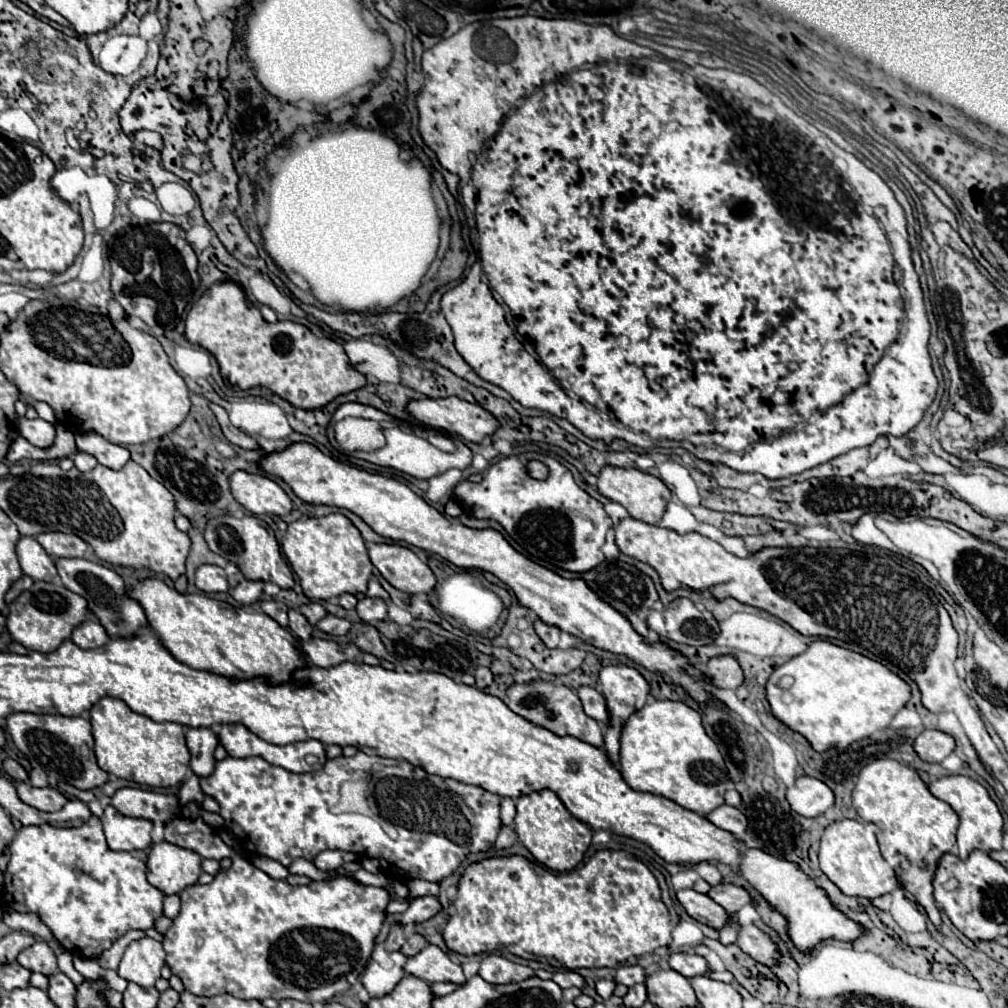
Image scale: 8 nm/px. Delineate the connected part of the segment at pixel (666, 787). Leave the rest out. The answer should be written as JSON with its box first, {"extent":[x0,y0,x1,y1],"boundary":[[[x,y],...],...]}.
{"extent":[620,700,728,816],"boundary":[[[656,700],[628,718],[622,730],[620,772],[634,790],[660,794],[702,816],[724,804],[728,780],[724,758],[704,732],[700,714],[684,702]]]}

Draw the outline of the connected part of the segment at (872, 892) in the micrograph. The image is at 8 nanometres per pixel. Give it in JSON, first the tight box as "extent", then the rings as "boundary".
{"extent":[820,820,898,898],"boundary":[[[840,820],[826,826],[820,842],[820,870],[848,896],[876,898],[892,892],[898,882],[894,870],[882,858],[876,842],[876,824],[860,820]]]}

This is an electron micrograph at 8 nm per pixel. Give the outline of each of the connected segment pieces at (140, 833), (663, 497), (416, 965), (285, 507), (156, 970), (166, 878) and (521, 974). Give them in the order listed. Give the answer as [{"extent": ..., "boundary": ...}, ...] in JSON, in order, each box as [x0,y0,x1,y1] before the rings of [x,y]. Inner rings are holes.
[{"extent":[100,806,152,850],"boundary":[[[106,806],[100,820],[112,850],[146,850],[152,844],[152,822],[144,818],[124,818],[114,806]]]},{"extent":[596,466,670,524],"boundary":[[[606,466],[602,468],[602,472],[598,474],[598,484],[596,484],[598,492],[606,498],[610,498],[612,502],[618,502],[622,504],[628,514],[640,522],[646,522],[646,524],[658,524],[664,510],[666,510],[666,504],[670,502],[670,490],[666,488],[666,484],[652,476],[652,474],[646,474],[642,470],[636,470],[636,468],[614,468],[614,466]]]},{"extent":[404,944,466,984],"boundary":[[[428,944],[424,950],[420,950],[420,954],[408,958],[404,970],[424,982],[452,982],[452,984],[466,982],[462,966],[454,964],[448,958],[448,954],[444,954],[434,944]]]},{"extent":[230,470,292,516],"boundary":[[[236,470],[230,476],[232,496],[250,514],[276,514],[284,516],[292,510],[286,492],[270,478],[262,474],[250,474],[246,470]]]},{"extent":[118,938,164,988],"boundary":[[[142,938],[126,948],[118,966],[118,974],[124,980],[136,982],[142,988],[150,988],[160,978],[162,966],[164,966],[162,944],[152,938]]]},{"extent":[146,840,202,894],"boundary":[[[164,840],[150,846],[146,866],[146,878],[152,886],[162,890],[164,894],[180,894],[184,886],[198,882],[202,858],[188,848]]]},{"extent":[478,954,534,984],"boundary":[[[492,954],[482,960],[478,974],[490,984],[512,984],[534,976],[534,970],[528,966],[510,962],[498,954]]]}]

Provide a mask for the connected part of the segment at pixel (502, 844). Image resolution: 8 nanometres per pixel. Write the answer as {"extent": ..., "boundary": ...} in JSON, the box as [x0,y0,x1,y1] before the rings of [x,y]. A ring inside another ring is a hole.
{"extent":[494,828,516,850],"boundary":[[[502,828],[496,842],[494,842],[494,848],[504,850],[504,848],[510,848],[512,844],[516,844],[516,832],[512,828]]]}

